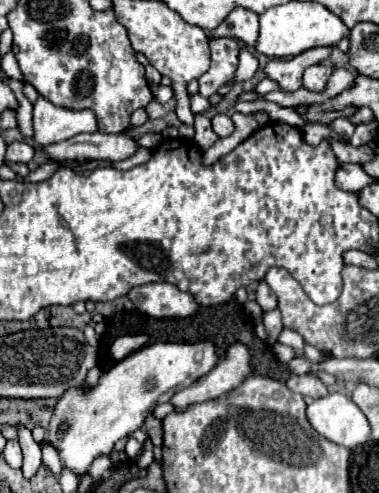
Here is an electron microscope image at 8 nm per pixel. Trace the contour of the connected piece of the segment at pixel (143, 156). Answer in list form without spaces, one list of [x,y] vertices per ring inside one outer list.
[[[140,148],[136,156],[132,156],[130,160],[120,162],[120,164],[116,164],[116,166],[118,166],[118,168],[124,168],[124,170],[130,170],[130,168],[134,168],[134,166],[138,166],[138,164],[148,162],[148,160],[150,160],[150,156],[152,156],[152,150],[150,150],[150,148]]]

